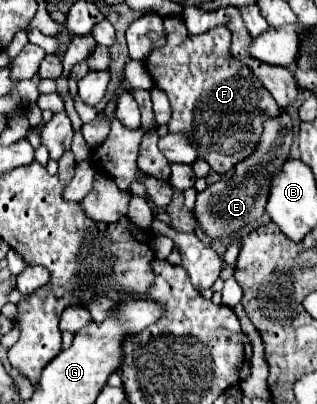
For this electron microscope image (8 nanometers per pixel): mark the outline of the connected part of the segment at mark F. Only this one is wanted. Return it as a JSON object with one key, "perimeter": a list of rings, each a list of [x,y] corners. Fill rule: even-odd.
{"perimeter":[[[165,17],[165,45],[159,49],[153,49],[145,59],[145,69],[149,71],[153,85],[161,89],[171,103],[171,119],[169,119],[169,131],[185,133],[191,147],[197,151],[201,159],[209,163],[209,167],[215,173],[227,173],[235,167],[237,161],[245,159],[249,151],[253,151],[253,143],[257,143],[263,127],[263,119],[269,119],[269,115],[277,115],[279,107],[275,99],[269,95],[257,79],[253,79],[251,71],[237,63],[229,55],[229,43],[231,43],[231,31],[227,27],[215,27],[201,35],[189,35],[185,31],[185,23],[181,17]]]}

